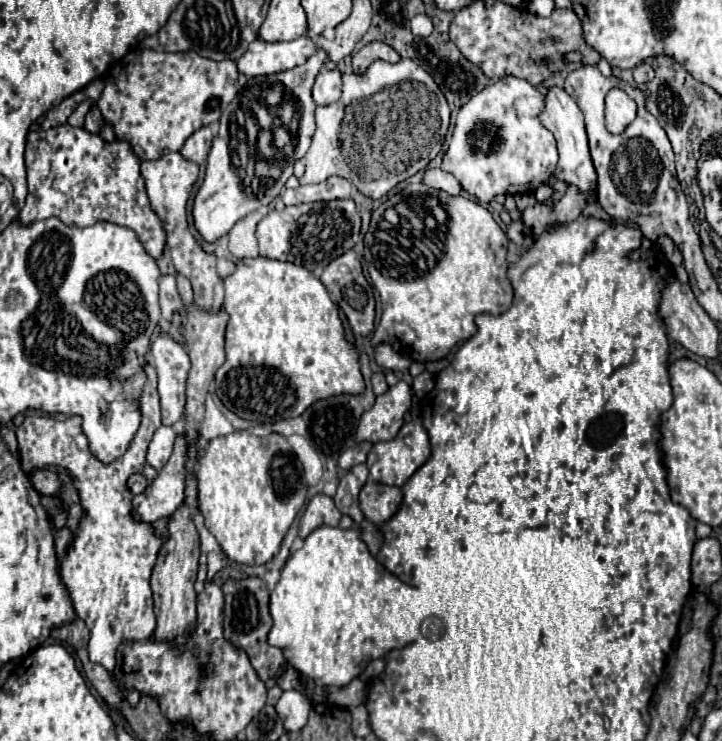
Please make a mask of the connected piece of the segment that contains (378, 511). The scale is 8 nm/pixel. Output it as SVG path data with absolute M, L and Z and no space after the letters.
M368 481L360 491L360 509L374 525L384 525L402 505L402 489Z

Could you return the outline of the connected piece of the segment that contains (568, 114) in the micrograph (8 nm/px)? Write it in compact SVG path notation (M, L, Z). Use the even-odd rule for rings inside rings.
M550 87L548 93L544 95L544 109L542 109L540 119L542 119L542 125L554 133L556 143L558 143L560 161L556 167L556 177L566 181L566 183L572 183L584 191L590 191L594 181L596 181L596 171L594 171L590 151L588 151L584 117L582 117L582 111L578 109L578 105L574 103L574 99L564 89Z

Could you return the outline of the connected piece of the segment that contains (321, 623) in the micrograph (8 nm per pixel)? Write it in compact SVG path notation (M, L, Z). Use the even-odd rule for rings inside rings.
M322 525L322 527L314 529L314 531L304 539L304 547L298 549L298 551L286 561L286 565L284 565L284 569L282 569L282 577L280 577L278 585L274 587L274 591L270 593L270 613L272 613L272 619L274 619L274 627L272 627L270 635L268 635L268 643L274 645L274 647L280 647L280 649L284 651L286 661L288 661L294 669L298 669L302 675L314 679L316 685L322 685L322 687L336 687L336 689L338 689L338 687L346 687L346 685L350 685L352 679L356 679L356 677L366 669L366 665L370 663L372 657L384 657L388 651L406 647L408 643L416 641L418 637L426 637L428 641L436 641L436 639L444 633L444 623L450 623L450 615L447 613L447 607L438 607L438 611L436 611L436 607L434 607L434 609L430 609L430 613L428 613L428 611L422 609L422 603L418 605L420 615L418 615L418 619L416 619L416 625L408 625L408 627L412 627L412 631L406 629L406 613L408 613L406 609L410 607L410 603L414 603L414 599L416 599L416 595L418 595L416 591L418 591L416 587L410 587L410 585L406 585L406 583L402 583L396 575L390 575L390 571L386 571L386 569L368 553L368 547L366 547L364 541L360 539L358 529L338 529L338 527L326 527L326 525Z

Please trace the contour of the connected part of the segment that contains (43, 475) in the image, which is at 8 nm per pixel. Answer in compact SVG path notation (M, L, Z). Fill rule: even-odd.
M36 471L30 475L36 491L40 495L58 495L60 489L60 481L56 479L56 473L52 471Z

